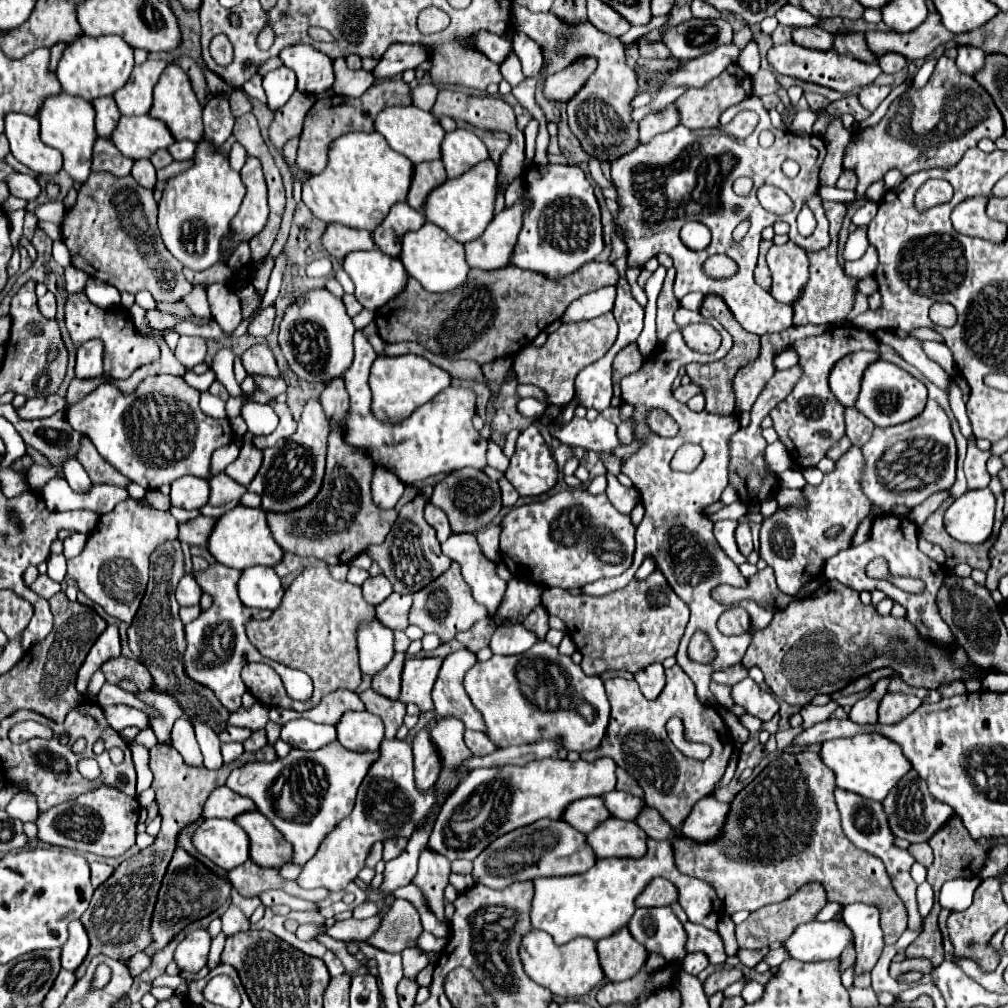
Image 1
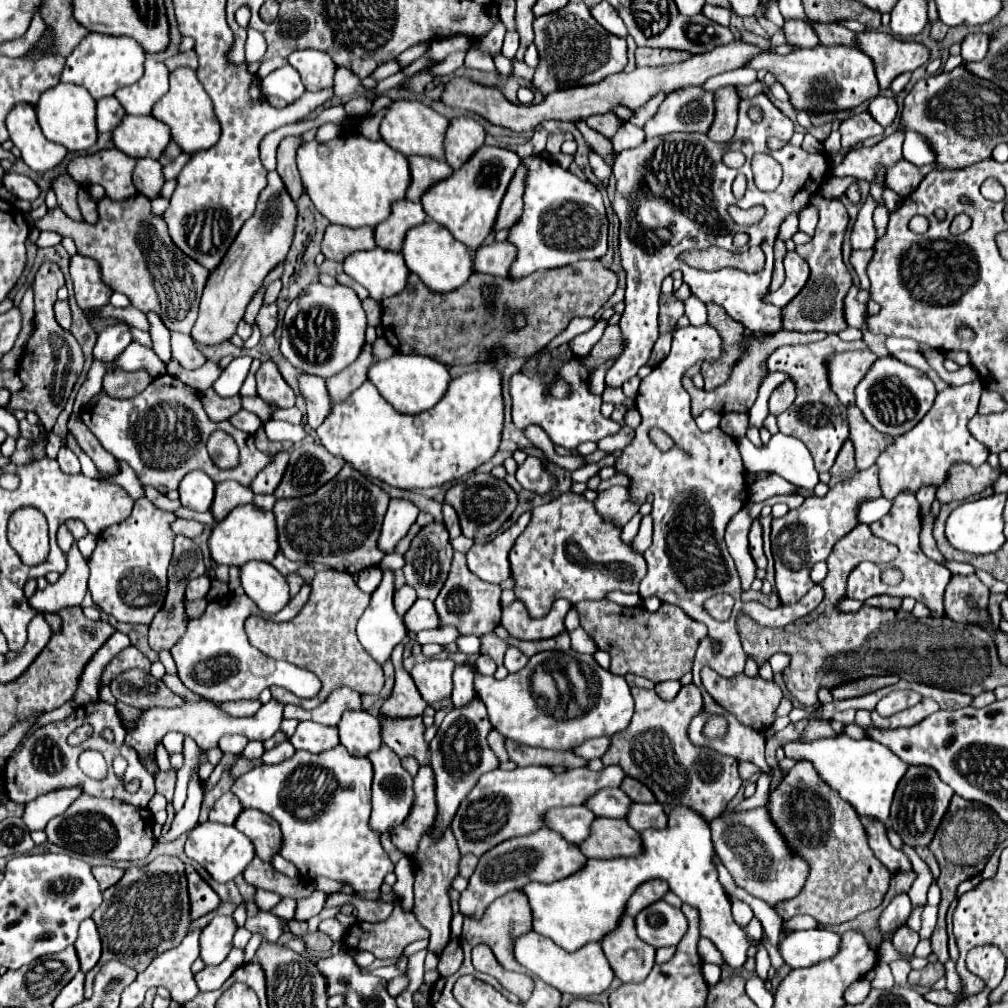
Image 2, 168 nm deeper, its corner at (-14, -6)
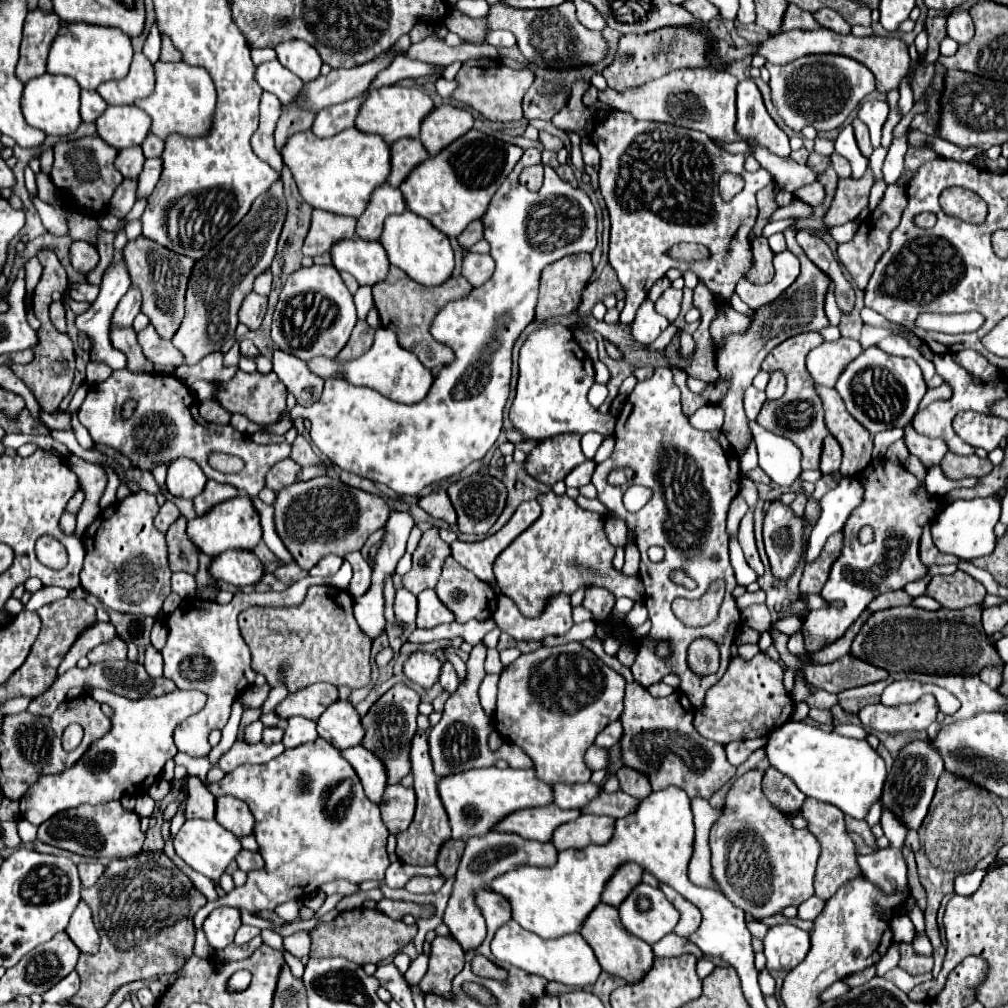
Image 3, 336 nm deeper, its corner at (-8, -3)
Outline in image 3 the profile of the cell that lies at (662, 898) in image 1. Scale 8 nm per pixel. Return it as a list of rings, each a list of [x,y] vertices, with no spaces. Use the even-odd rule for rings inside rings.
[[[625,863],[609,881],[605,883],[605,893],[601,893],[601,901],[613,907],[619,907],[619,903],[629,895],[629,891],[641,883],[641,871],[643,867],[637,863]]]

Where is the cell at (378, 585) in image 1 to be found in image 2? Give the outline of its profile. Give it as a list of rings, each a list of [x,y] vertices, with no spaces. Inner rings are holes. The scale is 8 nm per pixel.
[[[401,586],[401,588],[397,588],[395,590],[395,596],[393,596],[393,602],[395,602],[395,610],[397,610],[397,614],[399,616],[403,616],[409,608],[411,608],[411,604],[417,600],[417,596],[415,596],[415,590],[411,588],[411,586]]]

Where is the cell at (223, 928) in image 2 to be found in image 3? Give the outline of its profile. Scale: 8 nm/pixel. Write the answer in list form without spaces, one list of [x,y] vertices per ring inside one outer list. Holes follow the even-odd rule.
[[[221,905],[211,911],[211,915],[203,923],[203,931],[211,943],[213,949],[221,951],[229,943],[233,943],[233,937],[237,929],[241,927],[241,913],[235,907]]]

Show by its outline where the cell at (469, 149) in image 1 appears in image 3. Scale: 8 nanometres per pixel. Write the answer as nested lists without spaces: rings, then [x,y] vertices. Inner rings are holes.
[[[441,103],[433,107],[433,113],[421,123],[421,143],[433,155],[447,147],[451,141],[473,129],[473,115],[465,109],[453,107],[451,103]]]

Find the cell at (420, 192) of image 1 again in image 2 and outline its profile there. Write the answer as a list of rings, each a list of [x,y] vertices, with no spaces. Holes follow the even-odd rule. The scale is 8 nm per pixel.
[[[409,156],[411,166],[411,186],[407,190],[407,200],[421,202],[423,192],[427,192],[427,186],[437,184],[439,180],[447,178],[453,168],[447,162],[439,162],[425,156]]]

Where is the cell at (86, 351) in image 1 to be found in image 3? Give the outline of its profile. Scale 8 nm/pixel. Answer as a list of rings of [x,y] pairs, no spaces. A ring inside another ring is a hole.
[[[131,285],[129,291],[121,297],[121,301],[111,317],[111,323],[119,325],[119,327],[131,327],[133,319],[139,311],[141,311],[141,291],[135,285]]]

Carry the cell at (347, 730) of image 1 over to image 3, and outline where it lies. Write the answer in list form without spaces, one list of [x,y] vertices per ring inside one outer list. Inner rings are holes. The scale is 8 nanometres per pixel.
[[[335,701],[333,705],[329,705],[325,713],[317,719],[317,733],[335,749],[359,745],[365,735],[361,727],[361,717],[349,701]]]

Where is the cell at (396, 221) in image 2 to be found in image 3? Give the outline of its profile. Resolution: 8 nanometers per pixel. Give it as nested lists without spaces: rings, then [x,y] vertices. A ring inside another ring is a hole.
[[[389,183],[379,185],[369,199],[365,213],[357,219],[357,237],[365,241],[377,241],[383,229],[383,221],[387,215],[403,213],[405,199],[399,189],[393,189]]]

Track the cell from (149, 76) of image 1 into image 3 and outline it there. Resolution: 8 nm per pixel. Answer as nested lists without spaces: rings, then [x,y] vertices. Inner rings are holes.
[[[143,53],[133,55],[129,75],[121,81],[105,81],[97,93],[107,101],[107,105],[133,105],[135,99],[151,95],[155,87],[153,65]]]

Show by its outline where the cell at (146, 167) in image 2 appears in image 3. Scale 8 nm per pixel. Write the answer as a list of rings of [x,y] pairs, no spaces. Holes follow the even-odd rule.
[[[133,145],[129,149],[123,149],[117,153],[117,161],[115,161],[115,167],[123,173],[125,179],[137,179],[141,169],[143,169],[143,163],[145,163],[145,157],[143,157],[143,151],[139,145]]]

